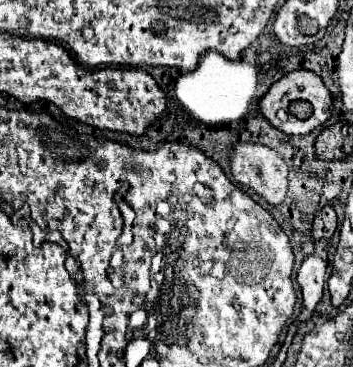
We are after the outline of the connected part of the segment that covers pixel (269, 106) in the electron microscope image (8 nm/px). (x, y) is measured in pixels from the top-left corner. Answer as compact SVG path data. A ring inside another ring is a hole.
M295 70L289 72L287 76L283 76L279 82L275 82L269 92L263 96L261 100L261 112L263 116L281 132L285 134L311 134L317 126L325 124L331 118L331 110L333 110L333 100L329 90L325 88L323 80L309 70ZM295 102L305 102L309 104L309 112L305 112L305 116L297 116L293 108Z

